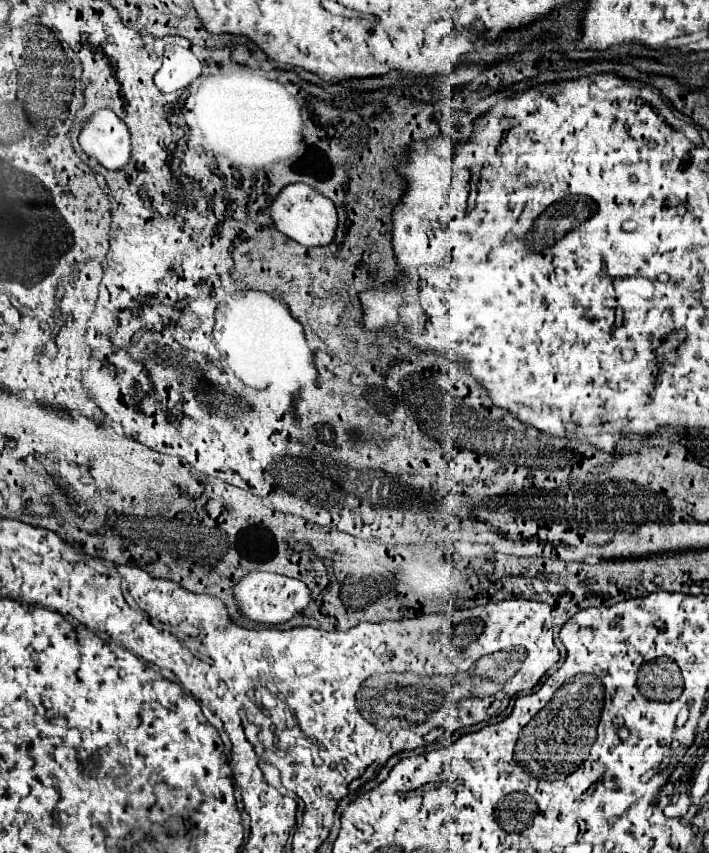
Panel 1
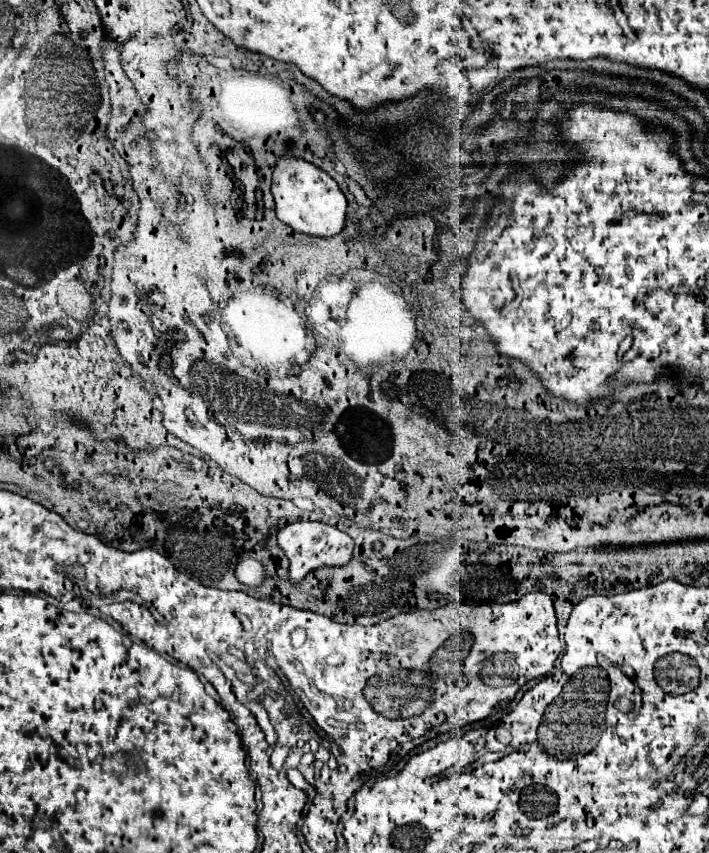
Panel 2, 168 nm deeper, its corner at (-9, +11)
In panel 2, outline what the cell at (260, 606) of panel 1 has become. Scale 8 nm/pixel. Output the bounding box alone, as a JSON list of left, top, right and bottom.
[277,521,354,583]

